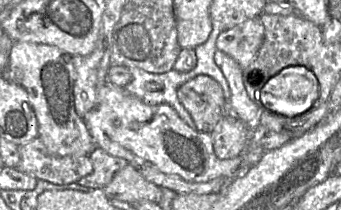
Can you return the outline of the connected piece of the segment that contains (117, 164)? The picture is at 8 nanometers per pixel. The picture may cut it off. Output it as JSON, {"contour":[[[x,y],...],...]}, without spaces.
{"contour":[[[96,147],[88,157],[92,162],[93,170],[77,183],[91,189],[102,189],[118,171],[129,165],[126,159],[112,156],[99,147]]]}

